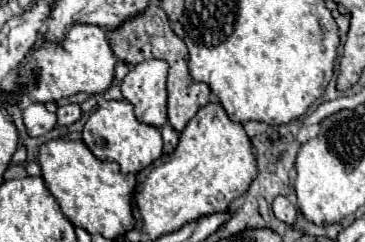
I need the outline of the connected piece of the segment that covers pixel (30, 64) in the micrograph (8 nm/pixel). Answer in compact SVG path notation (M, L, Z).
M72 24L62 42L38 42L20 62L16 84L32 102L54 102L58 106L84 102L90 94L102 94L114 82L116 58L108 46L104 30L94 24Z

